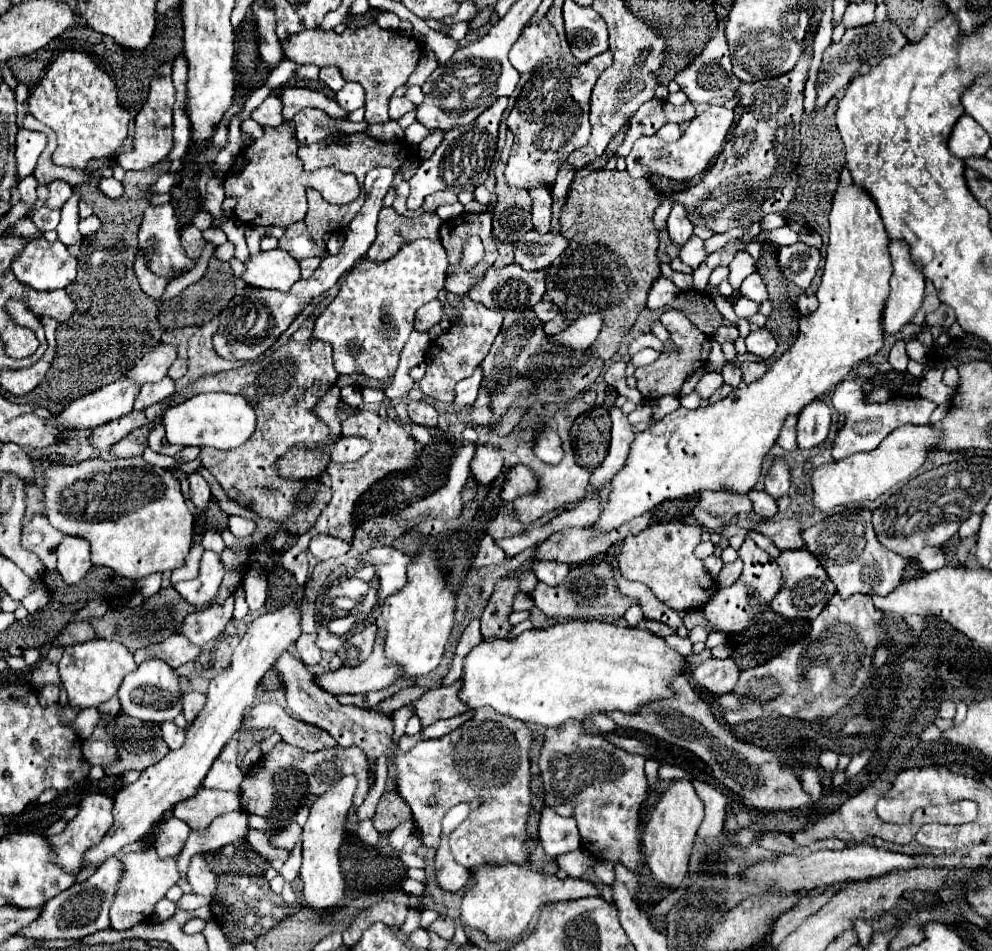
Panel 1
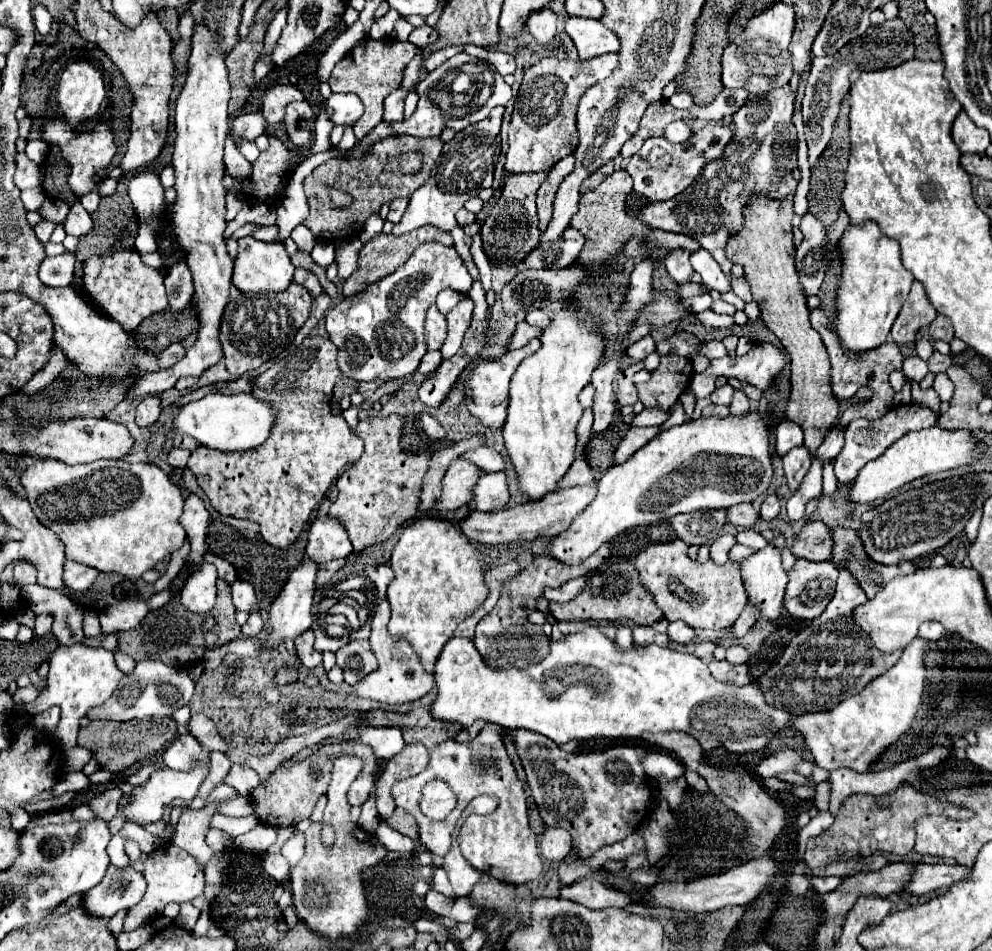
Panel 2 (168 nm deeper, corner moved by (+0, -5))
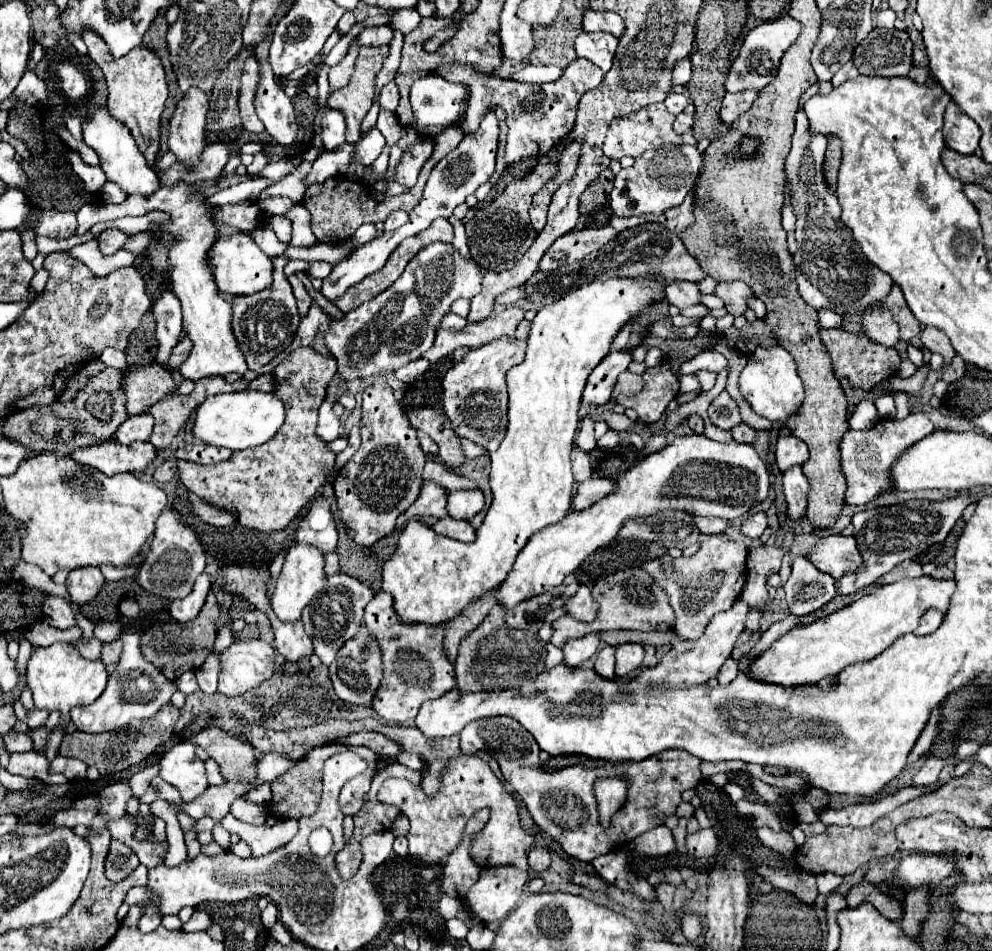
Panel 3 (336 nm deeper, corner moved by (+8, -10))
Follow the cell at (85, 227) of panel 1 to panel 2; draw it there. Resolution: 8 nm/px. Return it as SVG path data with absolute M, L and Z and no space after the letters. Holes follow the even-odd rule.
M76 202L64 220L64 228L72 236L86 236L92 232L94 222L92 222L92 216L84 210L84 206L80 202Z

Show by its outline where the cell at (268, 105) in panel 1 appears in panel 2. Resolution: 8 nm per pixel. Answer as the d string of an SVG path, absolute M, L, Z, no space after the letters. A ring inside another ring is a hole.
M252 112L252 114L240 114L234 122L232 134L234 138L242 136L248 140L256 140L260 134L264 134L266 130L266 120L262 116L262 112Z

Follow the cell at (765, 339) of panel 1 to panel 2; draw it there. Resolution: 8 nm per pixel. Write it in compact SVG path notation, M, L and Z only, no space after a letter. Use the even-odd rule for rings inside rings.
M760 342L760 344L754 344L744 356L738 356L736 360L730 356L712 360L708 372L714 378L718 376L742 378L758 386L760 390L766 390L774 382L774 378L780 374L784 364L786 364L786 358L776 346L768 342Z

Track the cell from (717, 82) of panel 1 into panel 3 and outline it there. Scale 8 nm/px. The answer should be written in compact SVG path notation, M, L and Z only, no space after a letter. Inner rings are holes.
M672 93L672 95L664 101L664 105L666 105L666 109L668 109L672 115L678 115L678 113L684 111L684 95Z

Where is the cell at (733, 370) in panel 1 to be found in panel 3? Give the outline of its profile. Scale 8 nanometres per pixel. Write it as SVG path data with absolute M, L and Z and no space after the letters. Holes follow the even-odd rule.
M740 423L740 427L734 427L732 431L732 437L736 439L736 441L742 441L742 443L754 443L756 441L756 431L752 431L746 423Z

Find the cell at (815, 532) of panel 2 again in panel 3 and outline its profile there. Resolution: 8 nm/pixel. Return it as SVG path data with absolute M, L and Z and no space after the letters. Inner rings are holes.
M828 535L818 537L814 547L806 555L820 571L832 575L834 579L856 571L862 565L862 555L856 547L854 537Z

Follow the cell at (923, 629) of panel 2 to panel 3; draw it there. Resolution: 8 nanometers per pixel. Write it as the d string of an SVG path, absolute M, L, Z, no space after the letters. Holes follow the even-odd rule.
M928 609L924 615L922 615L922 619L920 619L920 625L916 627L916 635L928 635L928 633L932 633L932 631L936 631L938 627L940 627L940 623L942 623L942 619L944 619L944 615L936 609Z

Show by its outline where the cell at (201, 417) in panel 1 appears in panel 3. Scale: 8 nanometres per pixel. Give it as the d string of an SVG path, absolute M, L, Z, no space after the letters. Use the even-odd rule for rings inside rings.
M234 391L234 393L220 393L208 397L196 411L196 423L194 423L194 435L208 443L218 447L228 447L232 451L256 447L260 443L266 443L276 435L280 425L284 423L286 411L282 399L274 391Z

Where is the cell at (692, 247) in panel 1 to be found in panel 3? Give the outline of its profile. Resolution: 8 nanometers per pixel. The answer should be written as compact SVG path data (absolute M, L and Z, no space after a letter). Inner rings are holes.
M722 281L714 295L718 295L724 301L724 307L730 315L738 317L744 315L744 311L748 309L748 299L754 297L754 291L742 283L742 281Z

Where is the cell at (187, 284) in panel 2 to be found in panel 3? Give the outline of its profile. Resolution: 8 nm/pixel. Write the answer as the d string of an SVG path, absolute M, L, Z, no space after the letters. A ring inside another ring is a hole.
M166 291L154 305L152 315L156 317L156 339L158 339L158 355L156 363L168 369L168 359L172 349L180 341L182 335L182 313L180 301L172 291Z

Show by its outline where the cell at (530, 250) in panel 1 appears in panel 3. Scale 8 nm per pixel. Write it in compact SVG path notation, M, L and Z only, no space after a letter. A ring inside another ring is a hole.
M586 227L580 231L570 231L564 237L556 239L554 245L546 251L544 259L540 261L542 271L552 271L556 267L564 267L576 261L582 261L588 253L598 251L602 245L612 241L618 235L614 227Z

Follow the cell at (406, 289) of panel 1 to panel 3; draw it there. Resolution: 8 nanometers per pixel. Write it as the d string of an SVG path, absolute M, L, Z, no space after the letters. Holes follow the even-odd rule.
M436 241L428 247L424 247L422 251L418 251L410 259L402 277L390 287L390 291L384 291L376 299L362 303L358 309L344 315L344 319L330 323L330 327L324 335L324 341L326 341L332 357L338 361L338 373L344 379L362 379L362 377L386 375L386 373L394 373L398 367L402 367L414 359L420 359L420 355L432 347L436 329L438 329L442 317L450 313L450 305L456 299L478 295L480 289L482 289L480 267L472 259L462 257L454 249L452 243Z

